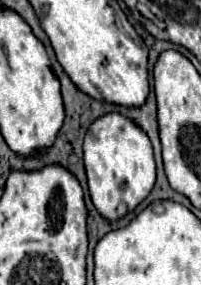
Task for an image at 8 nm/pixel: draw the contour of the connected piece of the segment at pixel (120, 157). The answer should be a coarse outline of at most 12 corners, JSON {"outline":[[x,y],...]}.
{"outline":[[133,119],[89,125],[83,161],[93,205],[117,219],[153,189],[151,141]]}

